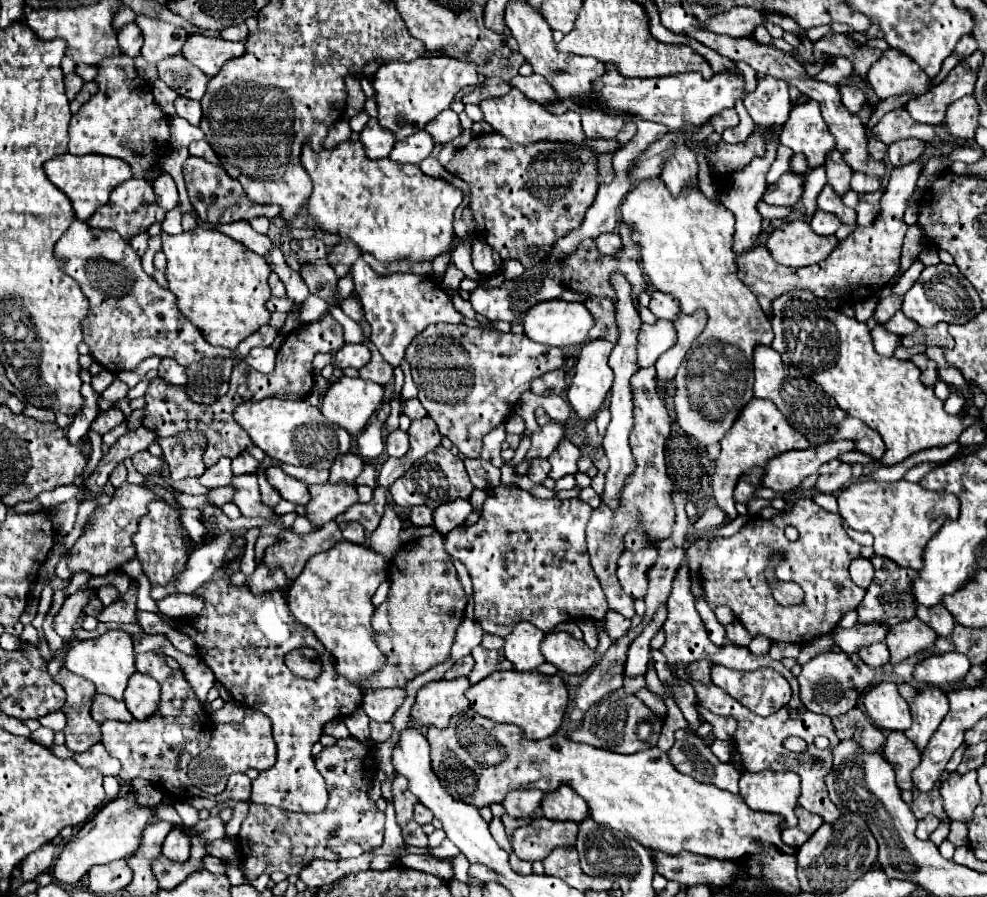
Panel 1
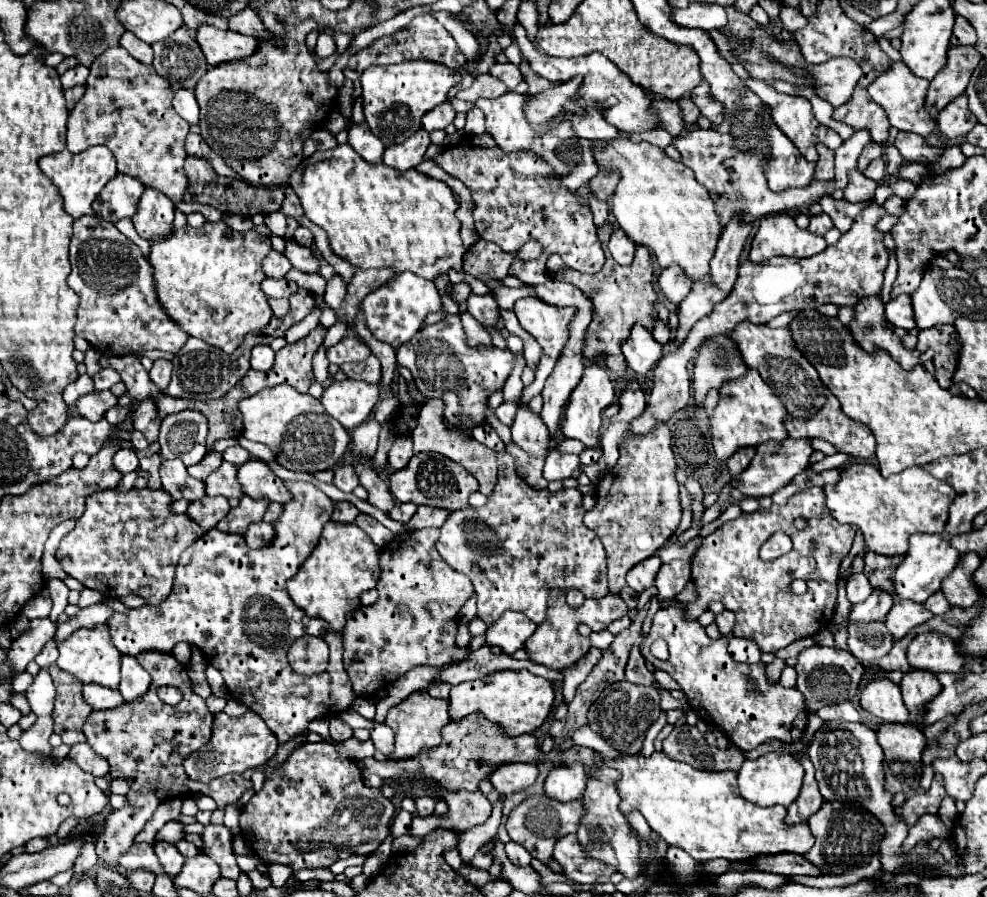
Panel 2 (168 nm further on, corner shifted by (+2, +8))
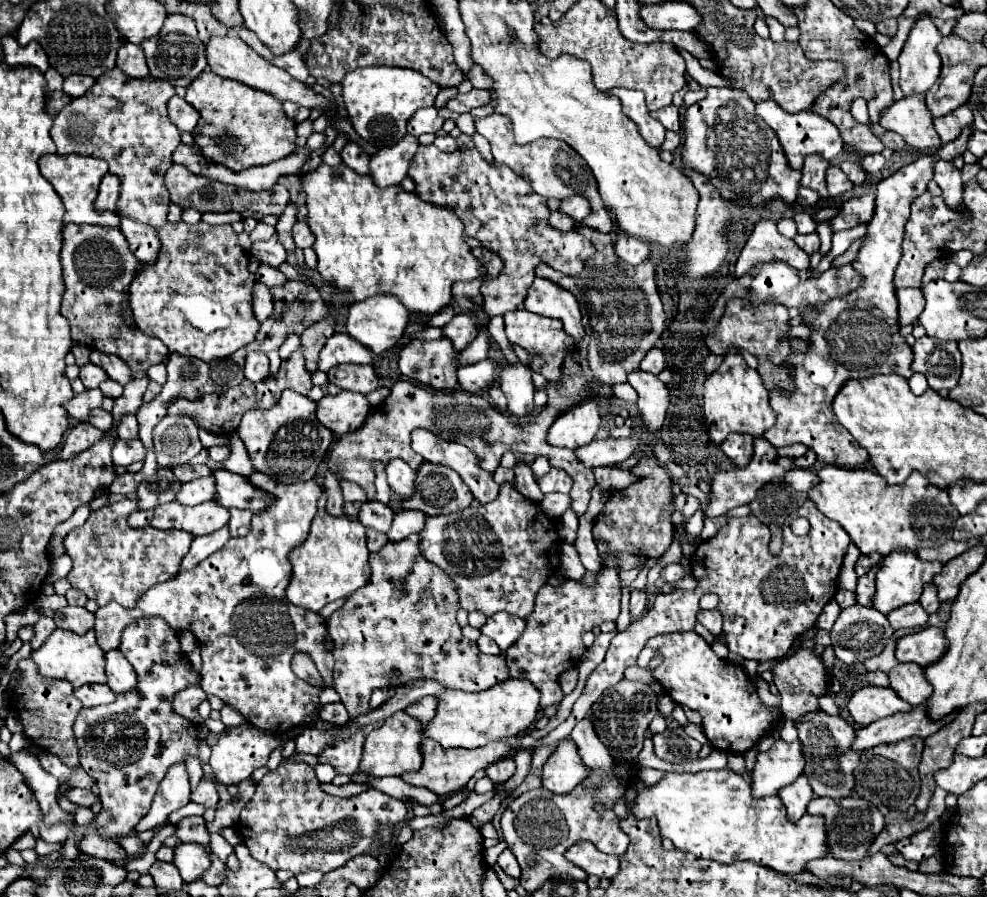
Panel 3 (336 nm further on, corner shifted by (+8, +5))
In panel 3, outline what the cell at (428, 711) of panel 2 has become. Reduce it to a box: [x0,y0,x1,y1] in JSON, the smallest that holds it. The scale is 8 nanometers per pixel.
[360,711,424,777]

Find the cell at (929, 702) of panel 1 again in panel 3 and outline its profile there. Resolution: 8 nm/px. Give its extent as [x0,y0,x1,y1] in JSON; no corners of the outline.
[890,663,932,705]

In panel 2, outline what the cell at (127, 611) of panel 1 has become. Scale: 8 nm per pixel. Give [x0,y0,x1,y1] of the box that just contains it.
[56,602,112,640]

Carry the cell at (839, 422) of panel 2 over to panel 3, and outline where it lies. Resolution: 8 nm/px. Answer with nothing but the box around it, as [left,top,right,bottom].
[764,127,970,467]

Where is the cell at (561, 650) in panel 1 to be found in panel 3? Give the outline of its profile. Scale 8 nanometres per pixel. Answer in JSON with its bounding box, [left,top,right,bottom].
[506,567,620,709]

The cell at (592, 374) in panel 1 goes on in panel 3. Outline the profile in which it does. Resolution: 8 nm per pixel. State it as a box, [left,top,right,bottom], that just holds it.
[548,397,600,449]

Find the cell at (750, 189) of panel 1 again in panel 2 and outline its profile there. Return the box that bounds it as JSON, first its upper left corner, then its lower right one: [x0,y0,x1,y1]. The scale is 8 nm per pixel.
[674,218,752,346]

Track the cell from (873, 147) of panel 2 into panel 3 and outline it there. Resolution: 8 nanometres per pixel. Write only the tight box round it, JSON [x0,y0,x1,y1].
[840,161,866,185]

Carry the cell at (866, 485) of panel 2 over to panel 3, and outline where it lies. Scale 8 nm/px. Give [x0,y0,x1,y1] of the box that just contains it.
[808,465,956,555]

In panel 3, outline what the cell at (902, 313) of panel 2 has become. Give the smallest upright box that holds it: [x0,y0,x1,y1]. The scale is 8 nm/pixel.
[896,289,924,325]

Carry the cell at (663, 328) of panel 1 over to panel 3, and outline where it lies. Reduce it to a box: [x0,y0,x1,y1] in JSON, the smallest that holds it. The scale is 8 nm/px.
[628,369,670,431]

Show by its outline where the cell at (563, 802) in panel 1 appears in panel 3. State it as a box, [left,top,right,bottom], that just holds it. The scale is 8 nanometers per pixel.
[542,741,588,795]

